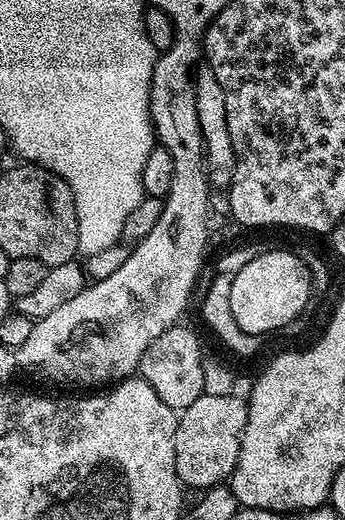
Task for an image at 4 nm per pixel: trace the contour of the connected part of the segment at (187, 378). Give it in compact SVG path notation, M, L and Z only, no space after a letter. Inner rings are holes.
M178 325L167 329L167 333L159 333L159 337L155 337L155 341L151 341L151 345L147 345L147 353L143 353L141 358L139 375L140 378L147 381L147 385L151 385L151 389L155 389L155 393L159 393L160 399L167 401L169 407L180 413L191 405L191 401L195 401L200 395L205 394L203 369L206 362L206 356L201 356L201 343L197 340L196 333L189 327Z

